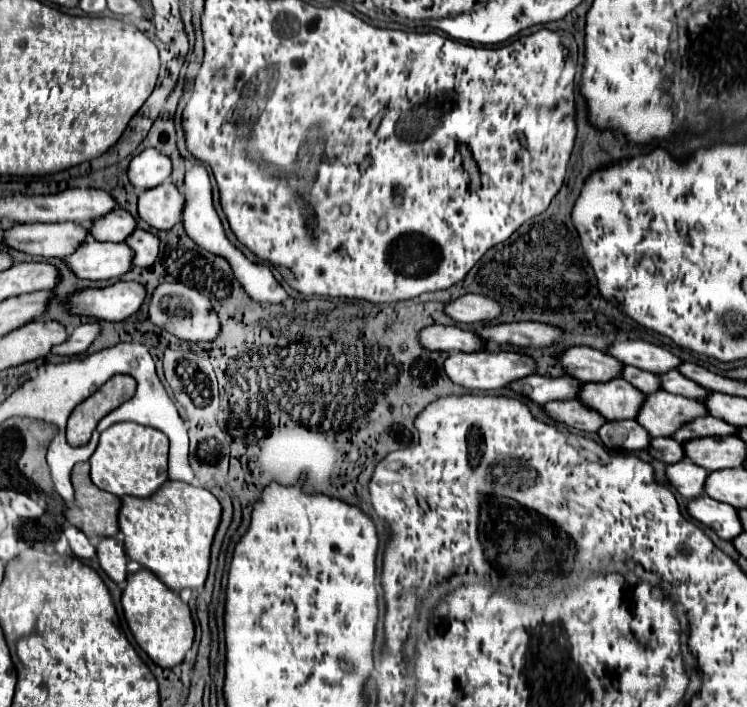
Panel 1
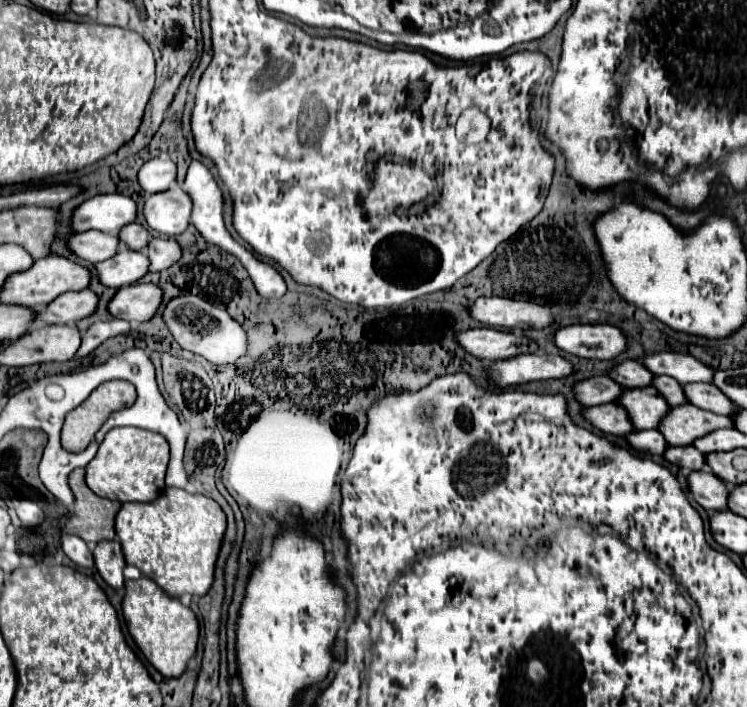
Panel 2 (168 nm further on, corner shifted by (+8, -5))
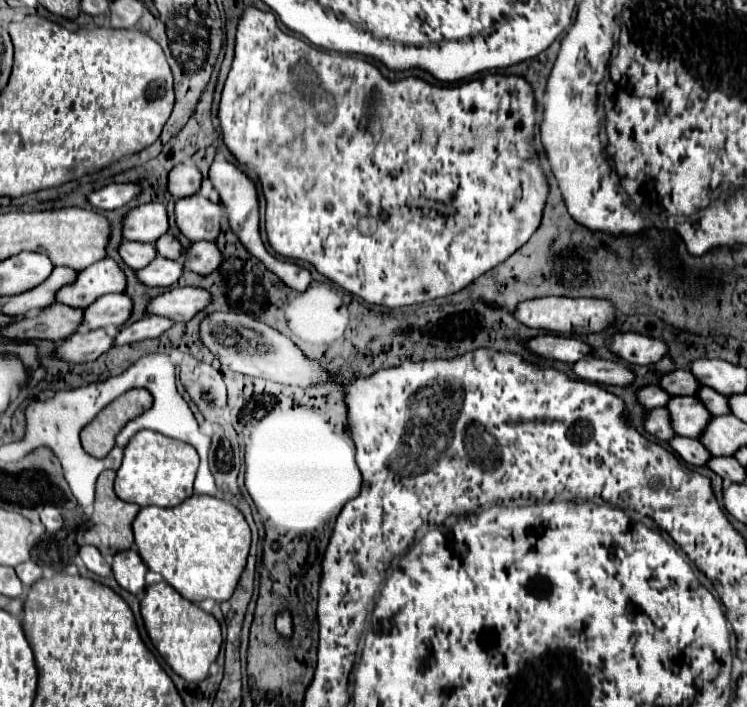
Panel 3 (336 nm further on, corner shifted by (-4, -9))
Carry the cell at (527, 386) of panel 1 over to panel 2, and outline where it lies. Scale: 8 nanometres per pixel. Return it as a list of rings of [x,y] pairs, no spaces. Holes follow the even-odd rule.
[[[592,376],[592,378],[578,380],[572,388],[574,400],[580,406],[596,406],[596,404],[604,404],[604,402],[616,402],[620,392],[622,392],[622,386],[618,386],[608,376]]]

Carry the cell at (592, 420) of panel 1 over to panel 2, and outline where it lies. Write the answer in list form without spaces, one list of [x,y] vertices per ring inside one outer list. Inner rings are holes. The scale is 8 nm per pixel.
[[[600,404],[600,406],[582,408],[582,416],[586,422],[590,422],[594,428],[598,428],[604,434],[624,436],[634,432],[634,426],[630,424],[626,410],[618,404]]]

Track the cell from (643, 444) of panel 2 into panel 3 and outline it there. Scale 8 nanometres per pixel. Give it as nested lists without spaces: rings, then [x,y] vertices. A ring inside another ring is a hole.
[[[676,436],[670,440],[670,446],[680,454],[680,458],[692,466],[706,466],[708,460],[712,458],[712,454],[708,454],[708,450],[704,450],[702,442],[692,440],[692,438],[684,438],[684,436]]]

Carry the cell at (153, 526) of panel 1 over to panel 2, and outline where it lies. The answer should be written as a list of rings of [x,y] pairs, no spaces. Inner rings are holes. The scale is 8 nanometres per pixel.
[[[166,488],[148,504],[126,502],[116,516],[116,534],[126,564],[136,566],[174,598],[182,594],[204,596],[210,590],[224,530],[226,516],[212,498],[180,488]]]

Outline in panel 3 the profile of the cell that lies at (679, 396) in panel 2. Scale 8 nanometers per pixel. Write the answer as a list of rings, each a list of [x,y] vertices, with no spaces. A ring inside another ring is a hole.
[[[702,386],[698,390],[698,398],[704,402],[704,406],[716,416],[716,414],[728,414],[730,408],[728,408],[728,396],[712,390],[710,386]]]

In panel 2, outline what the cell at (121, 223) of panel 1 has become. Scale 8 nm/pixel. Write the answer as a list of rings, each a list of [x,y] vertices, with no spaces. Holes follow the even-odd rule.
[[[132,222],[132,224],[128,224],[124,230],[120,230],[118,238],[120,238],[122,244],[126,244],[126,246],[132,248],[132,250],[144,250],[144,248],[148,246],[150,234],[148,234],[148,230],[146,230],[144,226]]]

